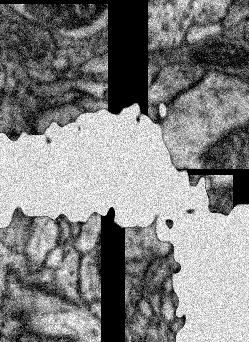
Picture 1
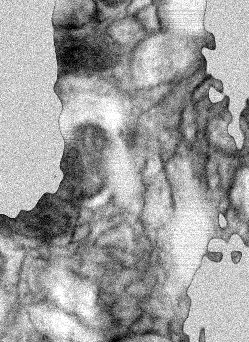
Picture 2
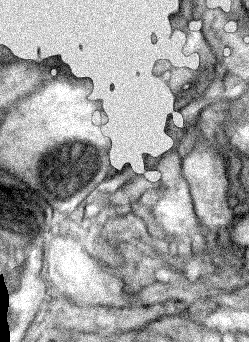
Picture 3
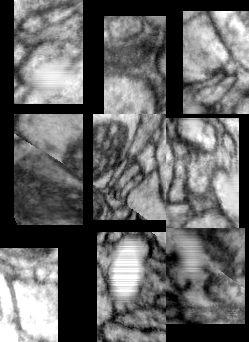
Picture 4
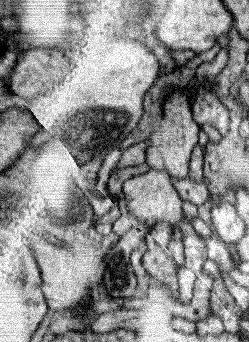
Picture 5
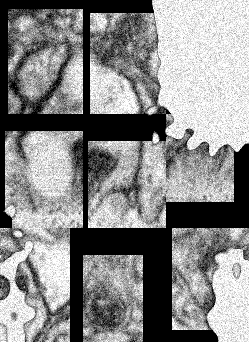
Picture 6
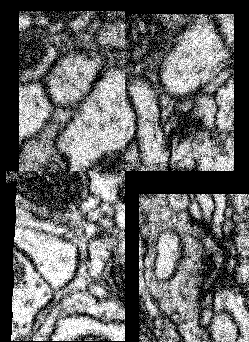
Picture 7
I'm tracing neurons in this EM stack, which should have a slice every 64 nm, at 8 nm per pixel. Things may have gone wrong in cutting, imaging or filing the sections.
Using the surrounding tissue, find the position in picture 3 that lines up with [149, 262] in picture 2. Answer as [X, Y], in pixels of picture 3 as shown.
[168, 253]

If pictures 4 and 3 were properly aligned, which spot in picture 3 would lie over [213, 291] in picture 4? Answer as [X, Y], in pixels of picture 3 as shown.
[218, 281]

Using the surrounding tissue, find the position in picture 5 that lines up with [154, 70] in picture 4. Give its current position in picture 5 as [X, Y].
[144, 38]

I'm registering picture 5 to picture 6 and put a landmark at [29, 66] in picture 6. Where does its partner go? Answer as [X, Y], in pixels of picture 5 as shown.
[29, 61]

